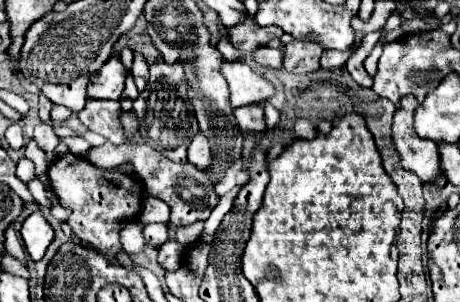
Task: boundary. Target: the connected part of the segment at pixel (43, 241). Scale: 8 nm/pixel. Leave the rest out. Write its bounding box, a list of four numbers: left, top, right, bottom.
[21,211,55,261]

